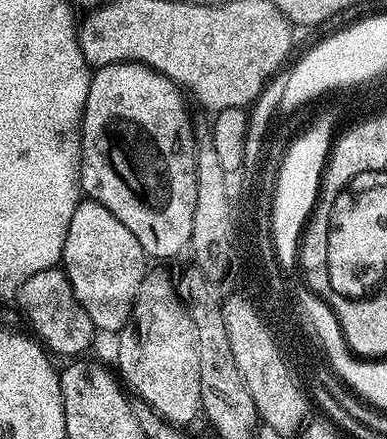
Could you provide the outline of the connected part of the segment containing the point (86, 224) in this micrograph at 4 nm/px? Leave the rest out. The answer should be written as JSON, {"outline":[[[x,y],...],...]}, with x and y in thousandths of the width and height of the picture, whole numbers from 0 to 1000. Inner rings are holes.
{"outline":[[[209,456],[191,481],[191,499],[181,499],[181,517],[171,531],[160,610],[165,624],[181,636],[181,654],[191,654],[191,672],[212,699],[222,699],[222,718],[248,738],[261,761],[307,761],[310,752],[331,736],[341,720],[341,692],[346,672],[357,672],[357,645],[367,645],[375,622],[385,620],[388,595],[377,583],[367,554],[274,481],[251,458]]]}

